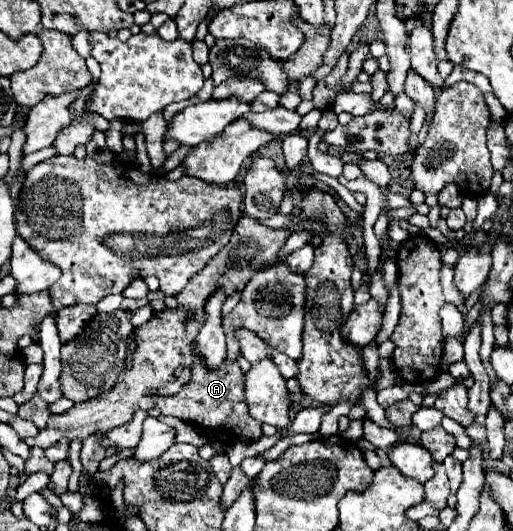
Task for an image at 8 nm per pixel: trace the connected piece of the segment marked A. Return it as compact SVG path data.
M195 347L195 363L191 365L191 379L187 381L187 387L181 387L181 391L175 395L167 395L167 399L155 399L157 409L163 415L177 415L181 417L181 421L195 425L211 441L255 443L263 433L261 433L261 425L253 421L247 411L241 373L233 373L235 369L239 369L239 365L225 361L223 367L209 369L201 361L203 357L197 353L199 349Z

